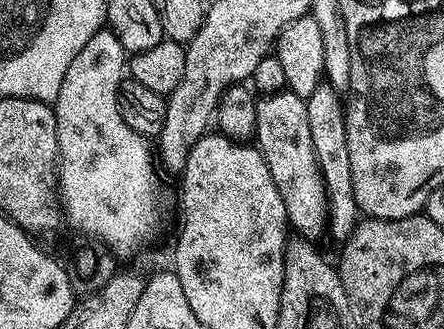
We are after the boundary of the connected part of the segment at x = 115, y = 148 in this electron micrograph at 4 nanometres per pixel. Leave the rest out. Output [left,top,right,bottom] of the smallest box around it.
[52,30,162,258]

